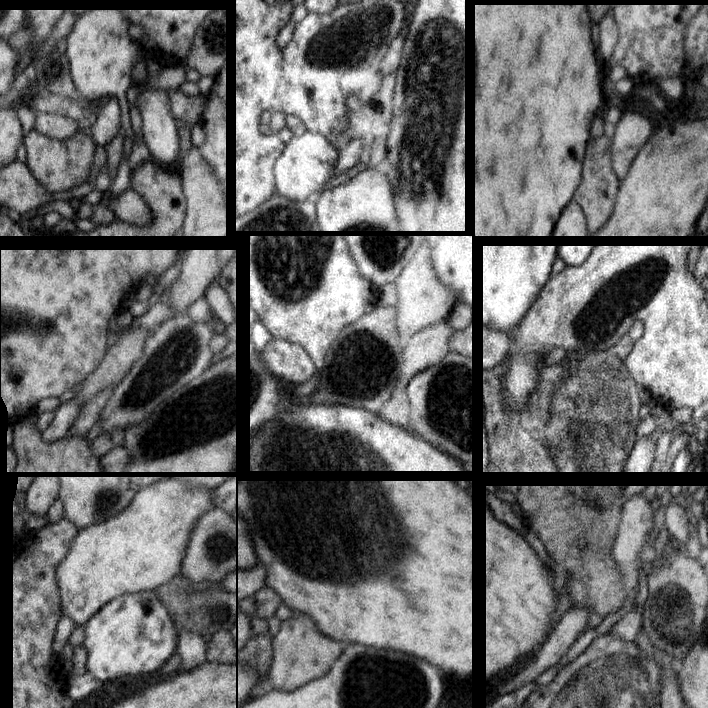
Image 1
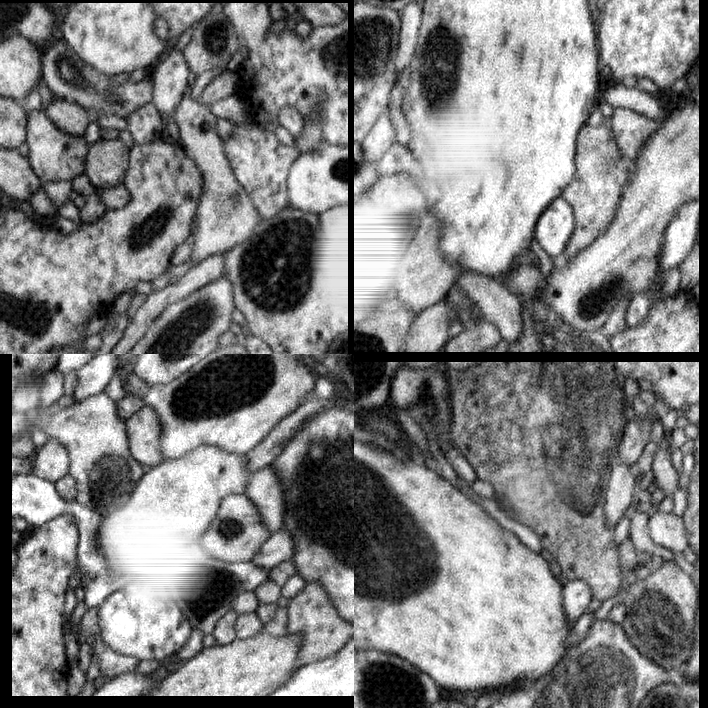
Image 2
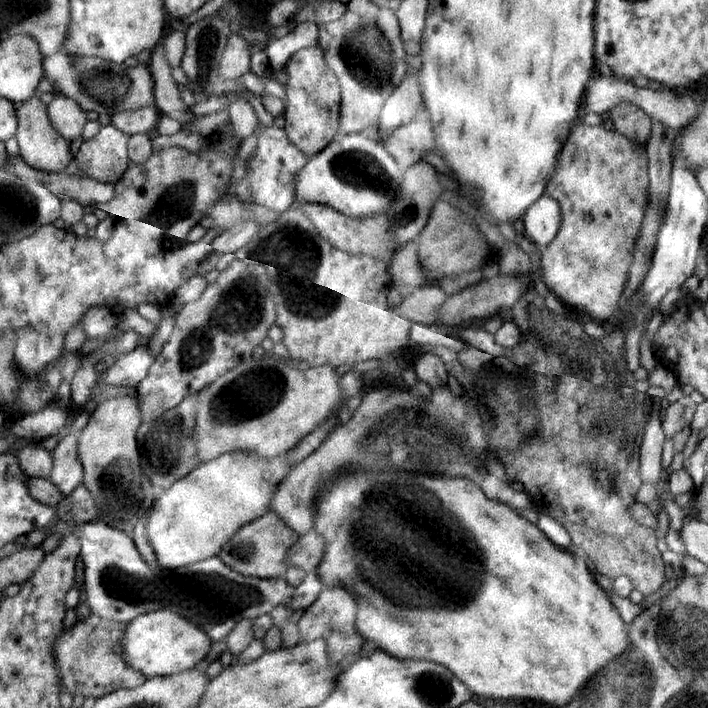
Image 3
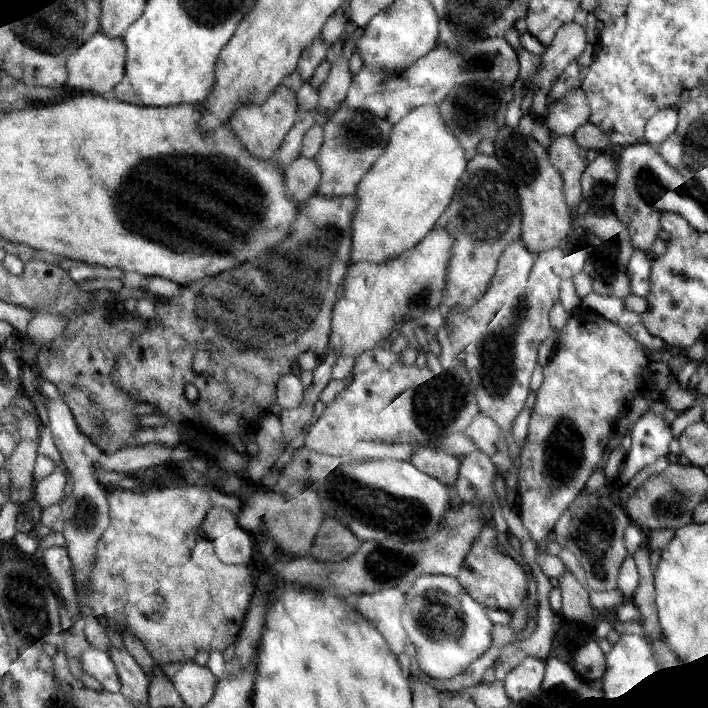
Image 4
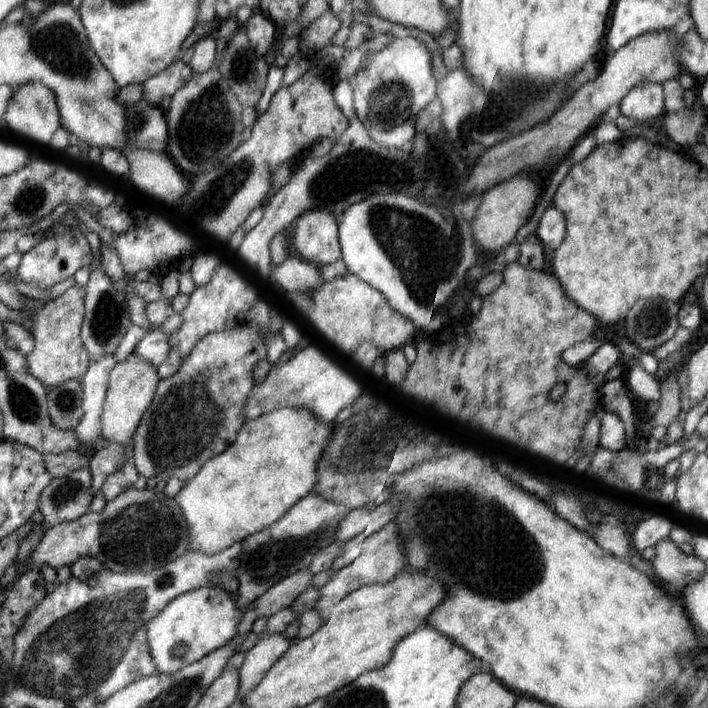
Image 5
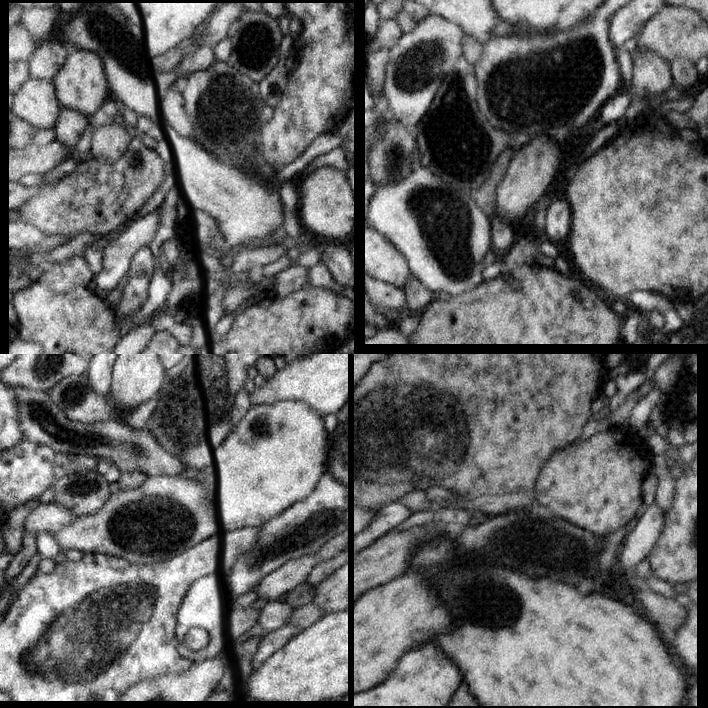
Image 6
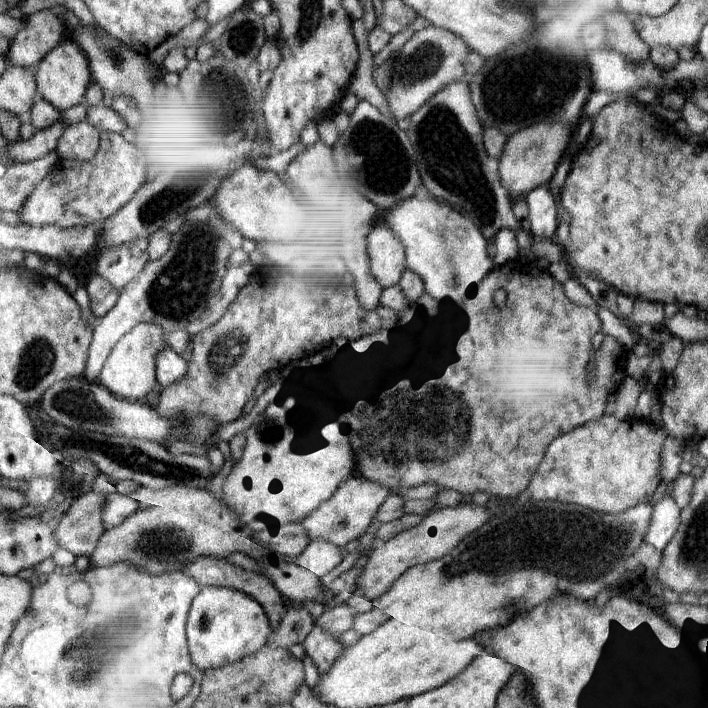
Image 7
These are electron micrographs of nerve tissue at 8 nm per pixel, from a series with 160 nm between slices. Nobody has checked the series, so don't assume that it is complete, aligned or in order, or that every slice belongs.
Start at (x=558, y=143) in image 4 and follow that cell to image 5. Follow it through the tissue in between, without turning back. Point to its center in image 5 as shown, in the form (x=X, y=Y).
(x=96, y=384)

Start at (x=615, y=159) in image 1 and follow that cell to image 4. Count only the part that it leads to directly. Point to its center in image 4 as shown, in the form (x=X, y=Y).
(x=194, y=684)

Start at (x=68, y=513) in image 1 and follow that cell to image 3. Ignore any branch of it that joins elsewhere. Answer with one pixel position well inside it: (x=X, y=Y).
(x=111, y=468)

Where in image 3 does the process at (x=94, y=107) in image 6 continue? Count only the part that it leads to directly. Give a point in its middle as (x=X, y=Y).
(x=14, y=68)

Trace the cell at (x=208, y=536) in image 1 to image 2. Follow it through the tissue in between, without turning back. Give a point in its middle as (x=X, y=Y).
(x=238, y=536)

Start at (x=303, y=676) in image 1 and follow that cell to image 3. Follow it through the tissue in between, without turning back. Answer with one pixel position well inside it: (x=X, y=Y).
(x=332, y=618)

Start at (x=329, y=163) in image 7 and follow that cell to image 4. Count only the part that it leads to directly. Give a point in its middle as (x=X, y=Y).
(x=442, y=466)

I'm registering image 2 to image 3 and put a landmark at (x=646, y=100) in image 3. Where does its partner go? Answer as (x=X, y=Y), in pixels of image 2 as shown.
(x=651, y=103)

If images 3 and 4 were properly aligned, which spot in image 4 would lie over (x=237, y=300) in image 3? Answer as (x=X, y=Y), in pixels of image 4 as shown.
(x=510, y=347)

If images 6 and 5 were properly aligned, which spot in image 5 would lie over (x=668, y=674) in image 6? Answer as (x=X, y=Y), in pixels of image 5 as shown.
(x=702, y=643)

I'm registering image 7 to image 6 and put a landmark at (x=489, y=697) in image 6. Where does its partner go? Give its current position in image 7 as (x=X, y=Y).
(x=522, y=704)

